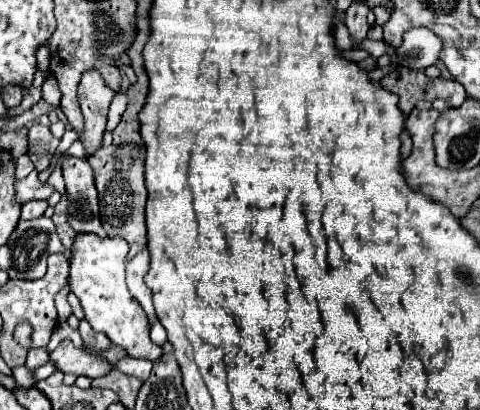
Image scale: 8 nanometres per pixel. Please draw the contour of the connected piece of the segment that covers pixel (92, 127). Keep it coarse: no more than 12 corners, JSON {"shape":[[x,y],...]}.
{"shape":[[86,71],[78,85],[86,157],[102,145],[114,91],[98,71]]}

